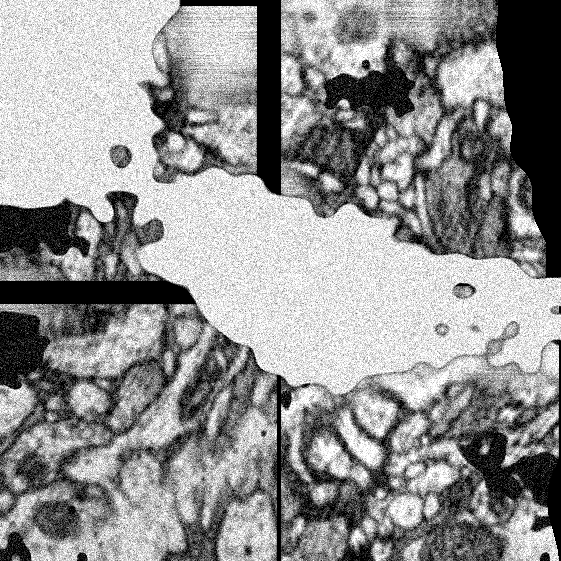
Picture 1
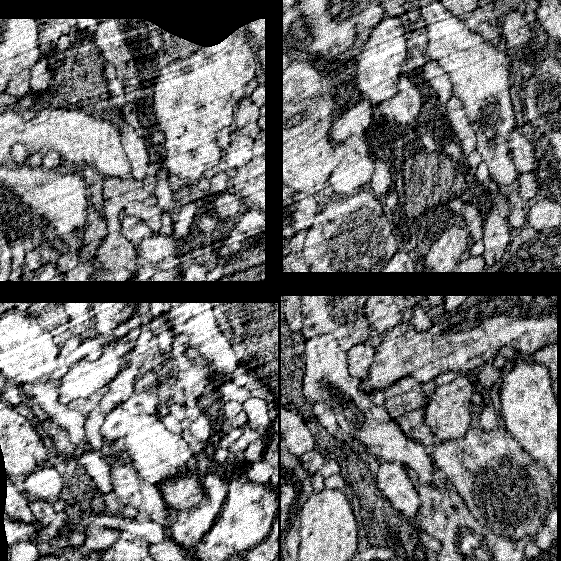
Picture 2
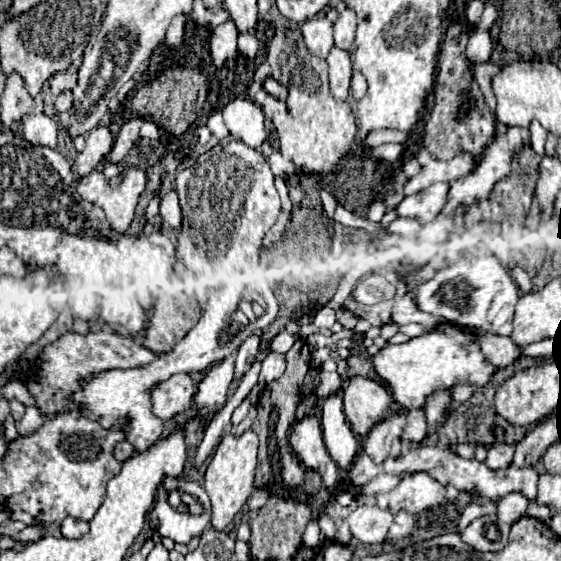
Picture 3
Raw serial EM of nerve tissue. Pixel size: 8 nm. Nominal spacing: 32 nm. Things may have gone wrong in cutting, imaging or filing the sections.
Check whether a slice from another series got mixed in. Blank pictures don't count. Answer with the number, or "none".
none

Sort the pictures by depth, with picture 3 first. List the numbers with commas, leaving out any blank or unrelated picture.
3, 1, 2

